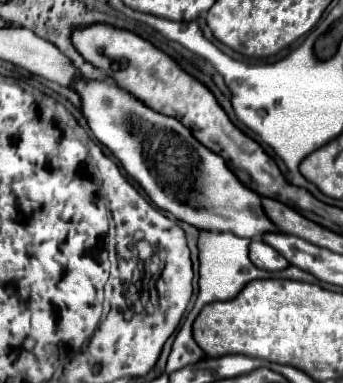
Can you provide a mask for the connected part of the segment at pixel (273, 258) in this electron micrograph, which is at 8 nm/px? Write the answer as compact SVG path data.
M261 239L251 241L249 257L259 269L265 269L265 271L281 271L289 267L289 261L279 251L275 251L271 245L263 243Z

